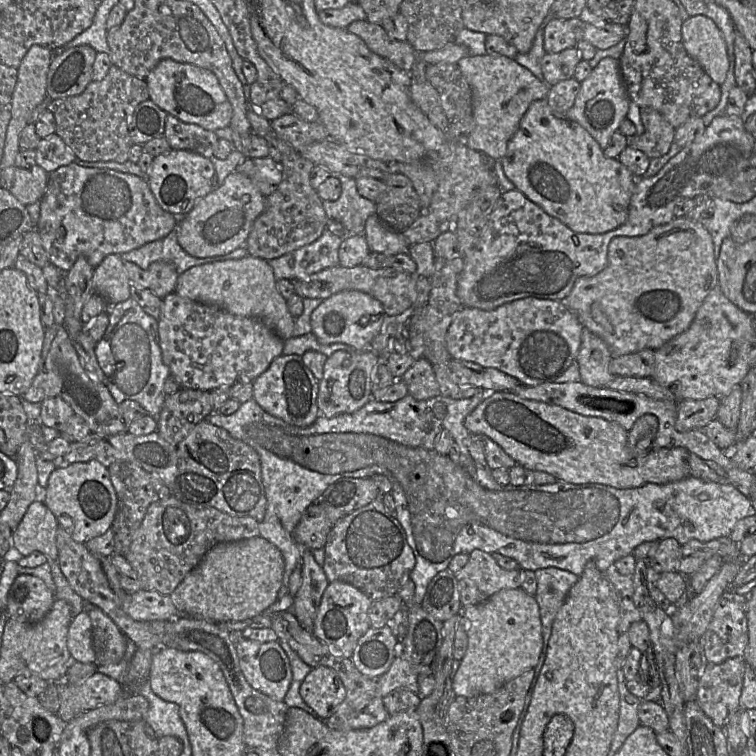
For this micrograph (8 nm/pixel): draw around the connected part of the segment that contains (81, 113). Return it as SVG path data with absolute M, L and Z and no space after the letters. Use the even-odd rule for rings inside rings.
M112 64L101 81L91 81L79 95L48 100L47 109L54 115L56 133L73 150L76 157L87 161L125 163L134 145L129 125L137 106L150 99L145 79L132 76Z

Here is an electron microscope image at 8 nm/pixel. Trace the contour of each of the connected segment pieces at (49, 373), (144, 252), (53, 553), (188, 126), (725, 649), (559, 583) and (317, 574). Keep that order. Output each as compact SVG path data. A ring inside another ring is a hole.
M56 323L45 328L39 370L29 389L22 395L22 398L32 403L41 403L44 399L49 397L61 397L65 400L72 407L74 414L79 415L86 421L89 429L93 433L101 435L116 435L128 432L128 424L130 422L126 422L123 418L119 404L116 403L109 389L103 382L91 377L87 373L81 364L80 358L66 328L64 325Z
M176 229L165 238L149 242L137 249L121 254L124 261L137 264L142 269L156 261L173 263L179 275L188 269L206 263L224 261L224 255L196 258L188 254L178 242Z
M38 498L31 503L23 519L13 530L13 551L15 555L11 555L11 557L22 557L34 551L40 551L48 557L48 561L58 560L57 530L59 526L55 515L47 508L42 498Z
M168 114L164 136L174 150L188 150L207 158L216 158L220 138L214 131L206 130L197 124L185 123Z
M727 590L702 636L704 657L714 664L743 657L748 640L747 596Z
M555 567L538 569L534 572L537 580L535 600L539 606L543 637L541 655L534 668L534 676L538 677L546 659L548 642L557 612L563 605L570 589L578 581L579 576Z
M302 547L302 557L300 560L301 567L301 585L297 590L293 601L293 614L300 625L308 632L313 631L314 621L317 610L326 587L330 583L318 563L314 560L312 550L307 547Z

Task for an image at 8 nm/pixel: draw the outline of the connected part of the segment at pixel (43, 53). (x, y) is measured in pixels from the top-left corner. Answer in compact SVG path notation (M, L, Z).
M41 45L29 48L18 67L18 79L12 94L11 119L7 128L4 154L1 168L16 166L16 158L20 152L19 137L22 130L29 123L34 109L47 98L47 77L49 72L52 49Z

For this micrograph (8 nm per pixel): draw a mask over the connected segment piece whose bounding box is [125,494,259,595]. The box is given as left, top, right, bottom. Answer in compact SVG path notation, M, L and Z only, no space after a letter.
M170 494L148 507L125 559L137 572L142 589L169 595L212 546L258 535L259 522L254 518L232 516L213 507L197 508Z

